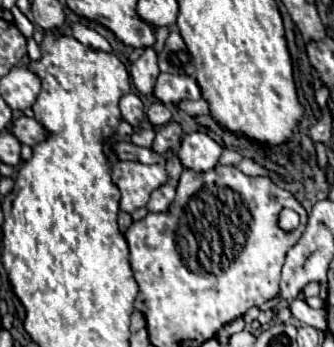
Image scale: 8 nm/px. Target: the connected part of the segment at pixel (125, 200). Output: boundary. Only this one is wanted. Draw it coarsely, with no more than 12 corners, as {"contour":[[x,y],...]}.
{"contour":[[119,161],[111,175],[121,211],[145,207],[169,181],[163,165]]}

